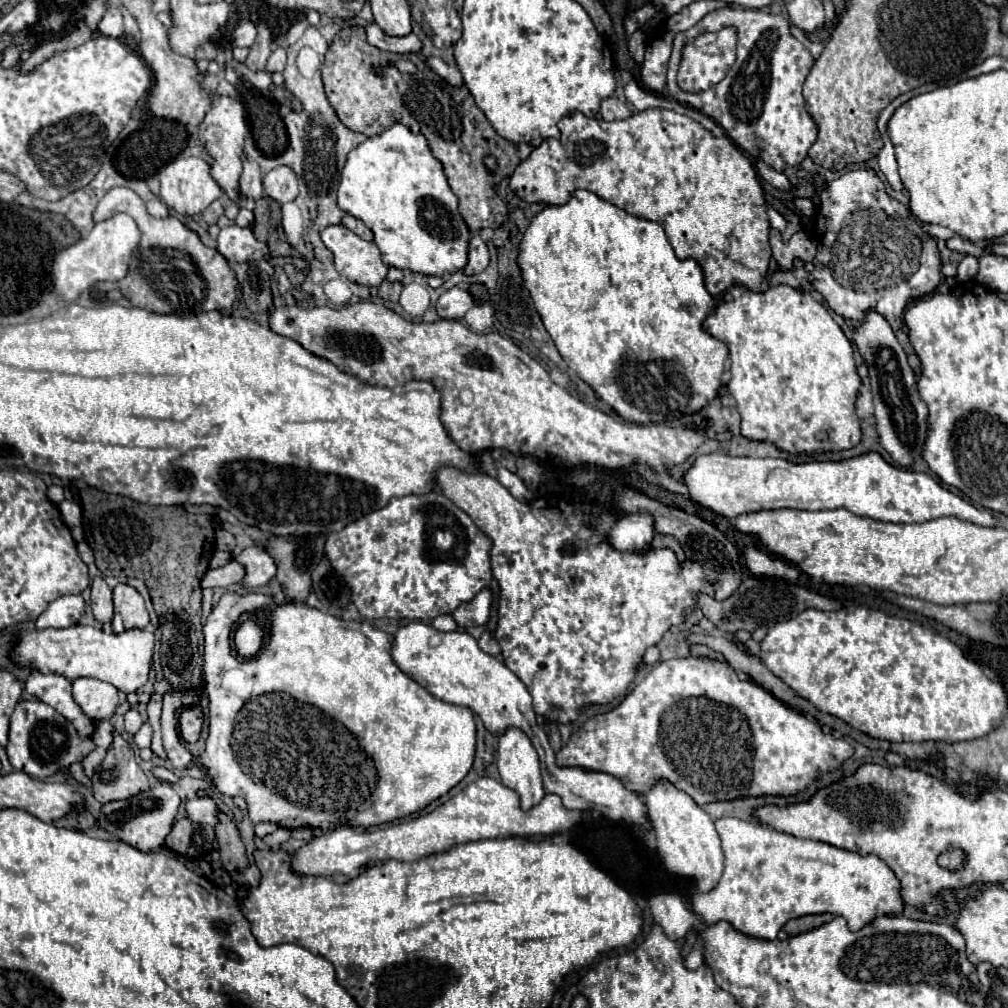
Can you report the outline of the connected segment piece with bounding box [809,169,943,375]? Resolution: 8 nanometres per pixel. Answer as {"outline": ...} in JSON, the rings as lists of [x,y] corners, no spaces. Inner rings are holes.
{"outline":[[[871,169],[847,171],[839,179],[825,183],[819,197],[821,197],[821,207],[819,207],[819,217],[817,217],[819,245],[817,245],[817,255],[815,255],[815,263],[819,265],[815,265],[815,269],[809,273],[811,285],[823,295],[827,305],[841,317],[861,321],[863,311],[869,307],[881,313],[893,327],[899,343],[903,345],[909,357],[911,369],[915,371],[915,375],[919,375],[921,363],[913,347],[909,345],[907,333],[903,331],[903,313],[911,301],[923,297],[925,293],[935,291],[937,285],[941,283],[941,277],[943,277],[941,257],[939,257],[935,239],[929,233],[925,233],[923,227],[921,227],[921,237],[917,237],[915,231],[907,229],[903,215],[909,215],[909,209],[887,195],[885,185],[877,177],[877,173]]]}

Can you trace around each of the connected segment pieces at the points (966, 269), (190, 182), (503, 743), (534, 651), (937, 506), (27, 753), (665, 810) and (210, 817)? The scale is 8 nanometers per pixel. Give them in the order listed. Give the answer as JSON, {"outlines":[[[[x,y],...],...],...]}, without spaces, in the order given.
{"outlines":[[[[965,255],[965,259],[957,265],[957,281],[971,281],[979,271],[979,259],[973,255]]],[[[206,150],[195,153],[197,157],[177,157],[175,161],[171,161],[169,165],[165,165],[159,171],[159,181],[161,181],[161,199],[167,203],[167,207],[175,209],[179,215],[199,215],[205,211],[205,207],[209,207],[209,203],[213,203],[215,199],[221,197],[221,187],[211,179],[209,175],[209,163],[205,163],[203,159],[212,161]]],[[[509,727],[499,735],[497,767],[501,783],[515,789],[521,797],[521,809],[535,807],[543,795],[539,757],[531,739],[517,727]]],[[[453,467],[441,469],[437,483],[491,539],[491,569],[501,587],[495,639],[501,645],[505,665],[533,695],[535,713],[551,721],[573,723],[579,719],[583,707],[607,705],[623,695],[635,679],[637,667],[643,663],[645,649],[657,645],[673,625],[681,625],[697,607],[701,593],[715,597],[713,581],[699,561],[685,559],[681,563],[667,547],[623,553],[611,547],[605,533],[617,521],[613,509],[587,501],[567,502],[545,496],[523,503],[497,479],[485,473],[467,475]]],[[[875,451],[843,461],[805,463],[709,453],[695,459],[691,469],[685,473],[685,485],[689,487],[693,501],[729,519],[769,509],[817,511],[843,507],[855,515],[889,523],[925,523],[951,515],[983,527],[999,525],[999,519],[987,509],[977,509],[959,495],[953,495],[931,475],[895,467]]],[[[19,701],[11,715],[9,743],[5,749],[11,765],[17,771],[25,771],[35,779],[43,779],[57,773],[61,767],[81,763],[83,757],[95,749],[95,745],[91,739],[81,739],[75,727],[47,703]]],[[[659,779],[649,789],[649,793],[645,795],[645,805],[647,817],[657,835],[657,849],[663,857],[665,867],[675,875],[693,877],[697,891],[711,891],[719,883],[723,873],[723,851],[709,813],[667,779]]],[[[195,797],[185,801],[185,817],[199,825],[217,823],[217,803],[211,797]]]]}

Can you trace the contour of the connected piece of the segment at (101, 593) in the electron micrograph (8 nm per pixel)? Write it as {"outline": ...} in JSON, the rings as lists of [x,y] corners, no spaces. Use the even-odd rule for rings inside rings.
{"outline":[[[95,577],[91,583],[91,609],[99,623],[109,623],[113,619],[111,589],[103,581],[103,577]]]}

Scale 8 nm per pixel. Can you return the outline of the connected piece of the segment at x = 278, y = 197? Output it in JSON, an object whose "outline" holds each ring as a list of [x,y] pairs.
{"outline":[[[279,165],[273,171],[269,171],[263,179],[263,187],[265,193],[275,199],[277,203],[287,203],[293,201],[299,193],[297,189],[297,175],[291,167],[287,165]]]}

